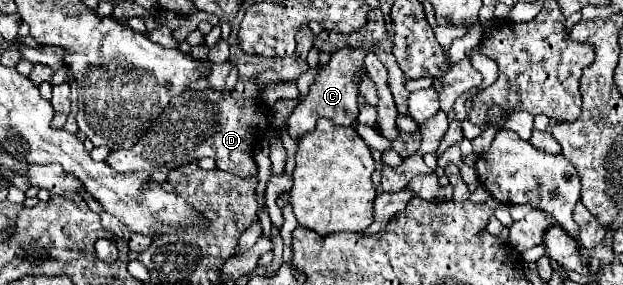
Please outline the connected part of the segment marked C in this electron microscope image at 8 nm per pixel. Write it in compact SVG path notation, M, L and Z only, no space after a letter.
M349 47L331 55L331 61L315 77L315 83L311 85L309 95L303 101L299 101L299 105L295 105L295 109L287 121L287 133L291 135L291 139L299 141L305 133L313 131L317 119L321 119L321 117L333 119L339 125L347 125L347 127L351 125L351 121L359 115L359 109L357 109L357 85L359 85L357 71L363 67L363 57L365 57L363 49L349 49Z

